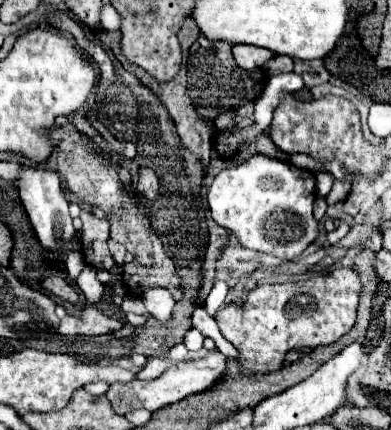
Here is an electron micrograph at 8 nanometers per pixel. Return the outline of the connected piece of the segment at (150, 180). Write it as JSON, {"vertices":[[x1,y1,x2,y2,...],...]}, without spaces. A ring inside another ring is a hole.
{"vertices":[[150,168,140,170,138,192,144,194,146,198,150,198,150,200,156,200,156,196,158,196,158,180,156,180,156,174]]}

